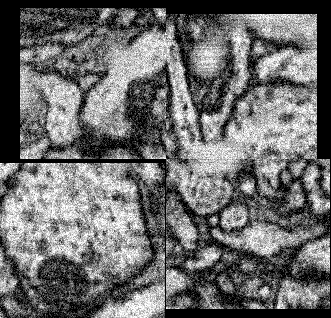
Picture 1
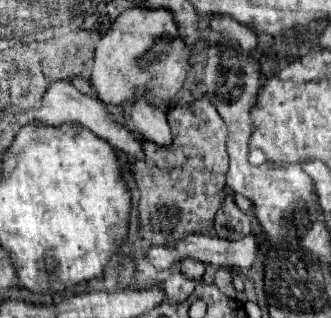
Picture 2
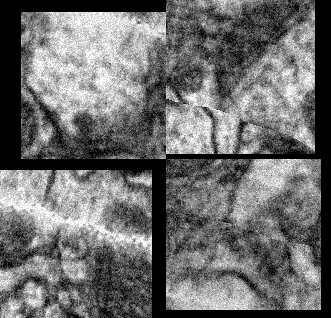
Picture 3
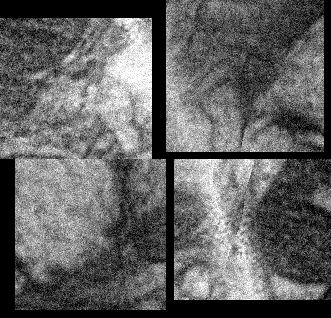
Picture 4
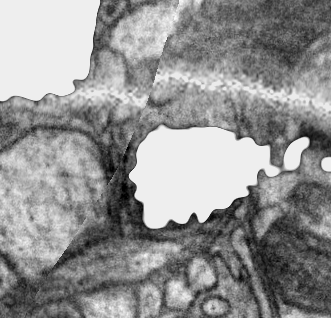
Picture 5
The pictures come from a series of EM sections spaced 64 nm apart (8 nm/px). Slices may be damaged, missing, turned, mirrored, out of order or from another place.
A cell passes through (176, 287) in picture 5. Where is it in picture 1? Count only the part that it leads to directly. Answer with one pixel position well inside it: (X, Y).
(209, 256)

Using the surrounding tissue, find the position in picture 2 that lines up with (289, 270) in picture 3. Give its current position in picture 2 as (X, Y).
(130, 118)

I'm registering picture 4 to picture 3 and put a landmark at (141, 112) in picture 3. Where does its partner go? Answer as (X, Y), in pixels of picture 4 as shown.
(113, 262)

